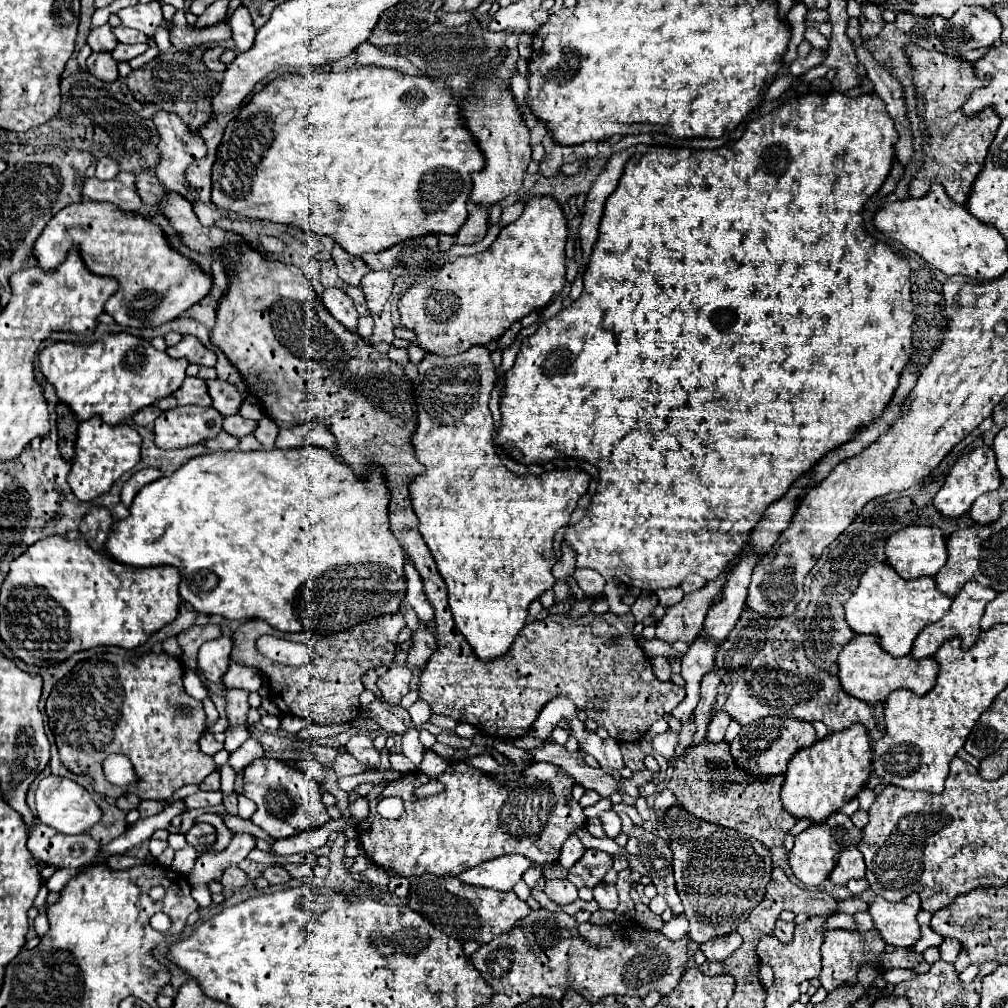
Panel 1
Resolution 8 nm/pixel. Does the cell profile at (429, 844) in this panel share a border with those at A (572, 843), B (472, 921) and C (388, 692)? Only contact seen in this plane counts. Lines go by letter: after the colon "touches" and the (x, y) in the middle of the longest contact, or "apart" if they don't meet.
A: touches (562, 845)
B: touches (433, 875)
C: apart

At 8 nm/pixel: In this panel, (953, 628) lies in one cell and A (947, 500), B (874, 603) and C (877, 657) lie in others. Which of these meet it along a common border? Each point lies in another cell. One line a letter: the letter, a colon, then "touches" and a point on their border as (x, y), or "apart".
A: apart
B: touches (928, 625)
C: touches (921, 658)

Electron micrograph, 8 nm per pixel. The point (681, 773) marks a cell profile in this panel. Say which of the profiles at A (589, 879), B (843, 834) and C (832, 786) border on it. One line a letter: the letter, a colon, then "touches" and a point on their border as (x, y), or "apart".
A: apart
B: touches (789, 864)
C: touches (782, 803)

